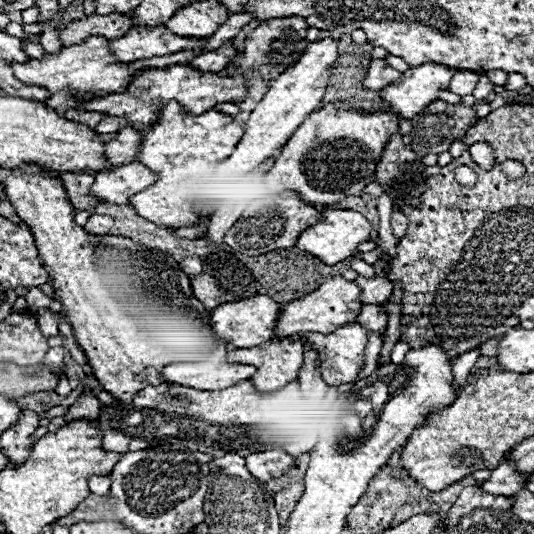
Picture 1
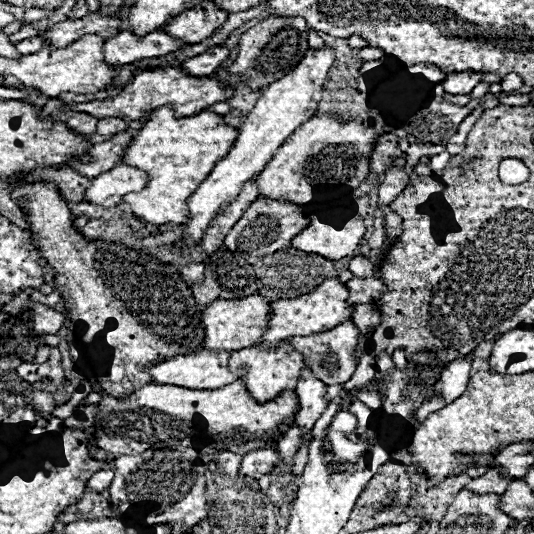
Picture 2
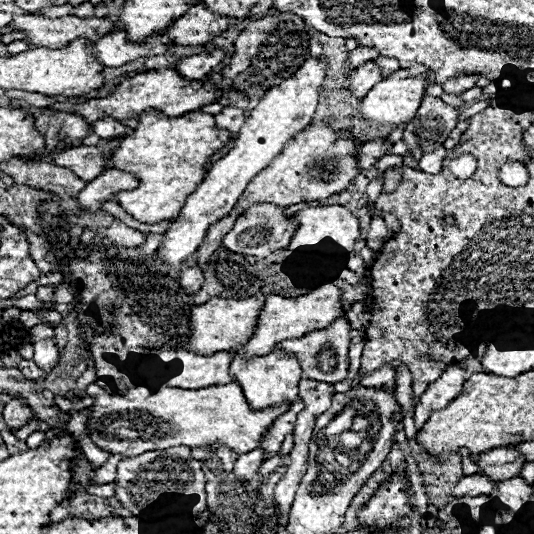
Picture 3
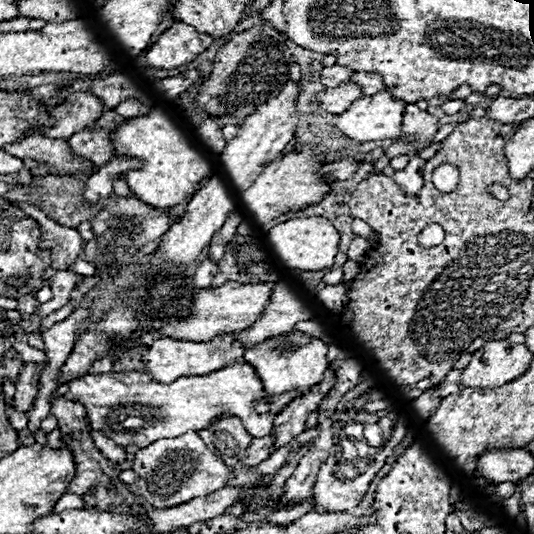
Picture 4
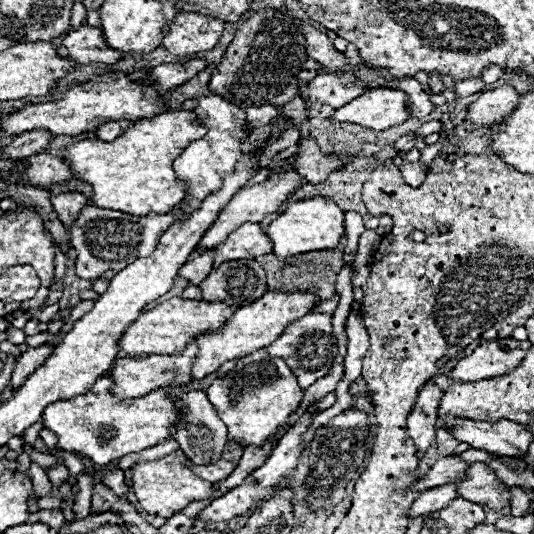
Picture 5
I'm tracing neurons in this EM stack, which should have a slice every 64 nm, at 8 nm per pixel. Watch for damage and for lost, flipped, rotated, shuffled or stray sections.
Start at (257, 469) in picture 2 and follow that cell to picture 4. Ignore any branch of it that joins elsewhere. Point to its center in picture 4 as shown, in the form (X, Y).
(261, 450)

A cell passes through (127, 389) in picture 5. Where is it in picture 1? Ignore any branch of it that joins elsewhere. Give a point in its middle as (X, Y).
(214, 373)

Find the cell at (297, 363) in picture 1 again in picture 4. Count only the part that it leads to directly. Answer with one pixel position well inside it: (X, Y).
(290, 362)

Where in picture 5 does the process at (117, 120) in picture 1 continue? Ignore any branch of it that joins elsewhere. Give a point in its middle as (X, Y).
(110, 131)

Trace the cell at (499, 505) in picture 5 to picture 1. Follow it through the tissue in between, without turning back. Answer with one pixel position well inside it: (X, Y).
(527, 507)

